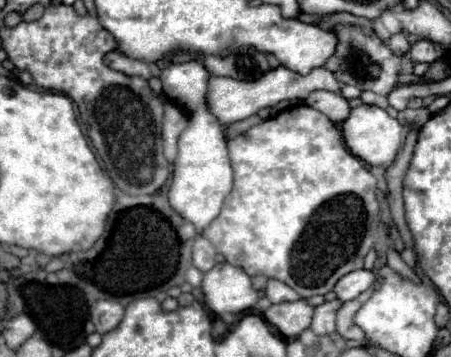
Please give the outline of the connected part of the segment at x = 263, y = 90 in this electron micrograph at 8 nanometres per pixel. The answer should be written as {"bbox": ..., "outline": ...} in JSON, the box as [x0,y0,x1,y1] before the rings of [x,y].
{"bbox":[208,66,342,124],"outline":[[[284,66],[278,68],[270,68],[266,74],[262,74],[256,80],[236,80],[236,78],[210,78],[210,94],[208,94],[208,102],[210,102],[210,112],[218,118],[220,124],[232,124],[238,120],[244,120],[252,114],[256,114],[262,108],[270,108],[276,106],[282,100],[292,100],[292,98],[306,98],[306,94],[314,92],[314,90],[330,90],[336,94],[342,94],[342,84],[338,82],[338,78],[334,76],[334,72],[326,70],[326,68],[318,68],[312,70],[306,76],[300,76]]]}

